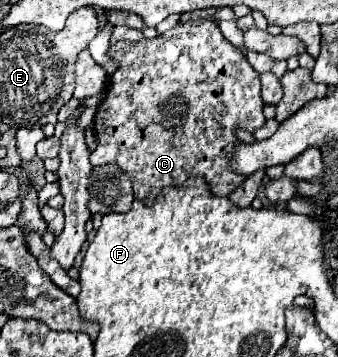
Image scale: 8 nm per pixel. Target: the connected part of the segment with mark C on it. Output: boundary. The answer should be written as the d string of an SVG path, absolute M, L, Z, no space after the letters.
M198 18L198 20L192 20L188 24L174 26L166 34L160 34L160 36L156 36L152 40L142 38L138 42L116 42L116 44L110 46L108 58L112 62L120 64L120 66L112 74L108 74L106 98L100 102L98 112L94 116L94 132L96 132L96 138L98 138L98 146L90 154L90 164L92 166L114 164L128 180L132 180L134 198L142 200L144 204L148 204L150 200L154 200L154 196L158 196L158 192L162 192L164 188L168 188L168 186L182 186L192 176L202 176L206 180L208 188L210 188L210 194L214 194L214 196L228 196L240 184L240 180L244 180L244 176L232 174L232 170L230 170L230 158L232 158L232 152L234 152L234 144L240 140L234 135L234 126L252 132L252 130L258 130L260 126L264 126L264 122L266 122L266 118L262 114L264 102L260 98L260 76L248 64L248 60L244 58L244 52L240 48L234 48L230 42L226 42L224 36L220 34L220 28L214 22Z

